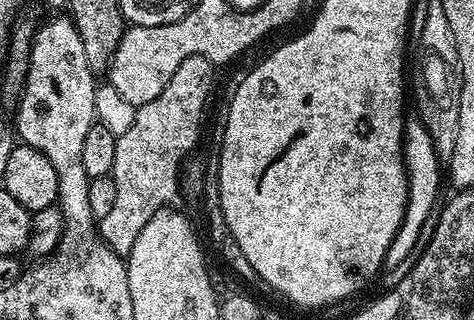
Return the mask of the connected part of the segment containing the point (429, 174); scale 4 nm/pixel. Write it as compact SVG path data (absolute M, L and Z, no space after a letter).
M415 115L408 116L403 123L403 162L407 168L407 206L401 219L401 227L397 235L393 235L393 243L389 243L389 251L385 251L383 260L383 269L391 273L397 272L402 267L403 260L411 252L410 257L416 252L415 244L418 243L419 236L421 241L436 212L435 200L439 197L439 184L445 181L445 169L433 147L433 135L429 135L429 127L425 127L425 123Z

